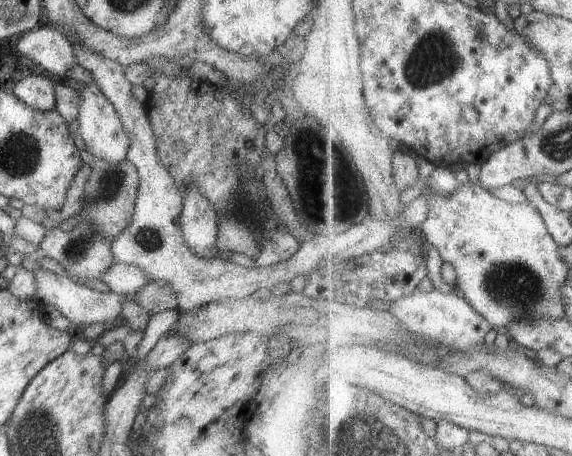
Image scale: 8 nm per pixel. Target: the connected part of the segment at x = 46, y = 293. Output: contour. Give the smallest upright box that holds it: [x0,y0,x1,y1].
[34,268,133,333]

